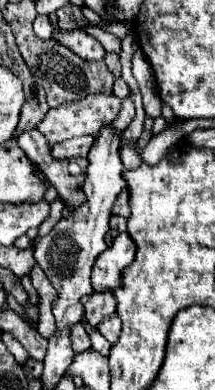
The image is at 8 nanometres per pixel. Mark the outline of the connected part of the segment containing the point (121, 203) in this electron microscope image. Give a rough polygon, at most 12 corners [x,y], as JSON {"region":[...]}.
{"region":[[122,190],[112,206],[112,216],[130,216],[128,196]]}

